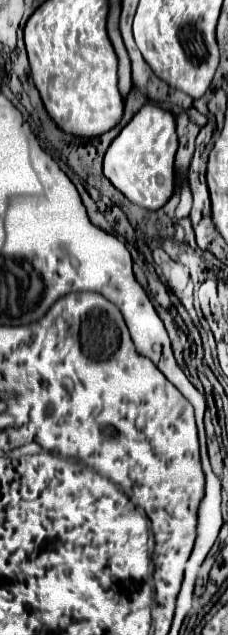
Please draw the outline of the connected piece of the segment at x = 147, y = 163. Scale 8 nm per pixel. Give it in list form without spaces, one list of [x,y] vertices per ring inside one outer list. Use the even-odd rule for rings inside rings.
[[[146,103],[132,121],[120,131],[104,155],[104,175],[132,203],[156,211],[174,193],[174,157],[178,149],[176,123],[170,111]]]

